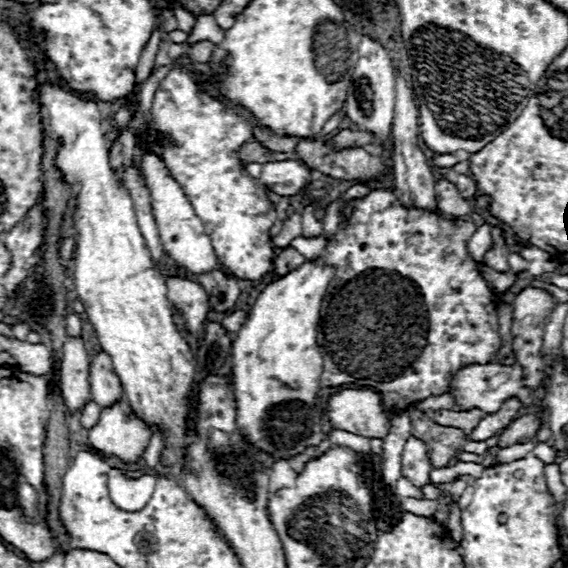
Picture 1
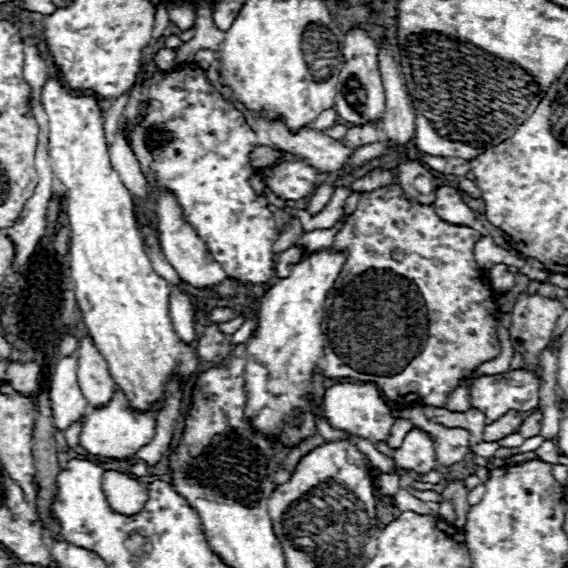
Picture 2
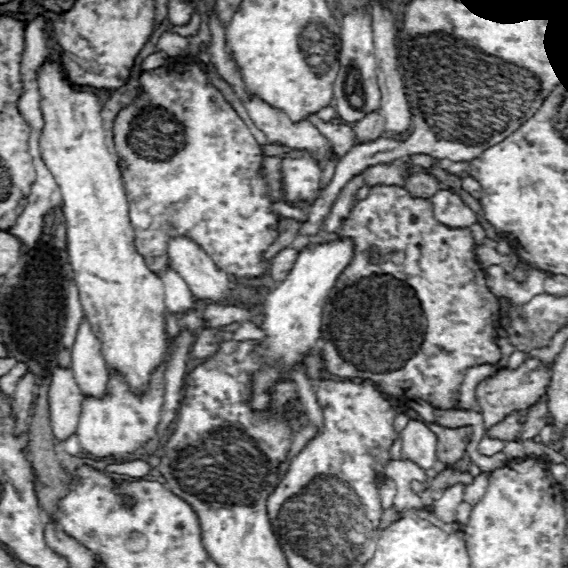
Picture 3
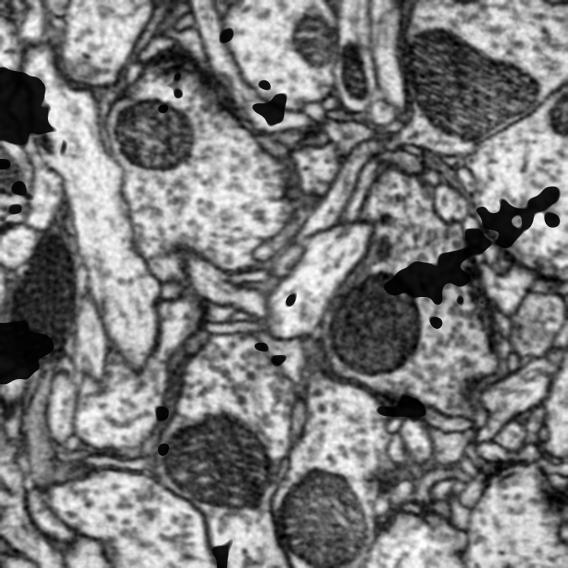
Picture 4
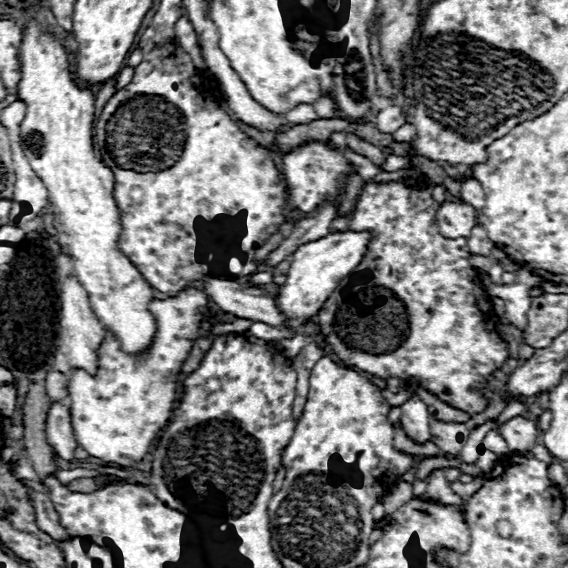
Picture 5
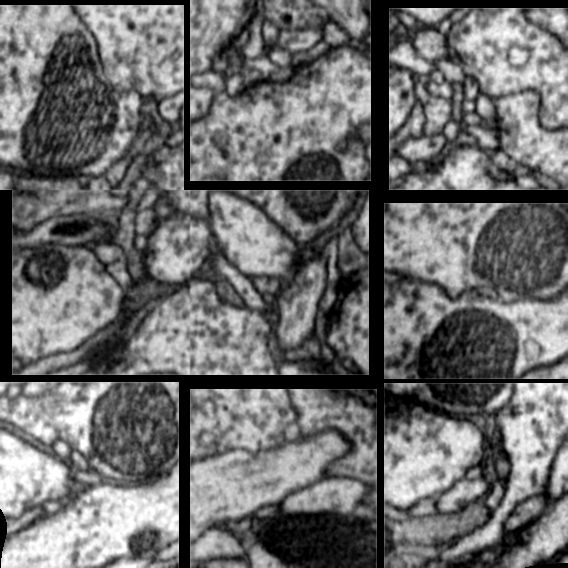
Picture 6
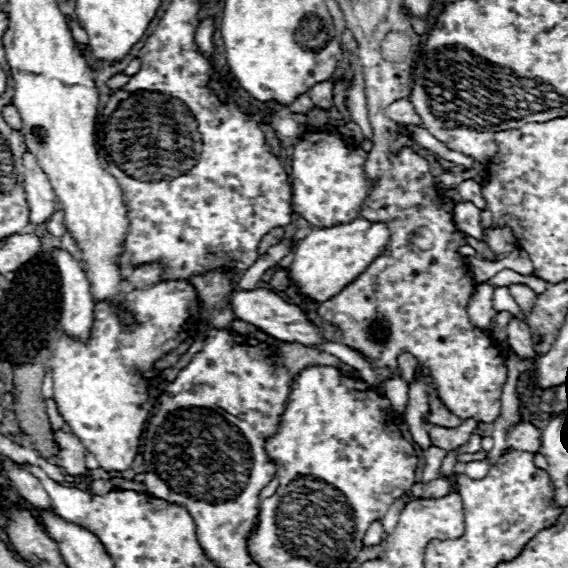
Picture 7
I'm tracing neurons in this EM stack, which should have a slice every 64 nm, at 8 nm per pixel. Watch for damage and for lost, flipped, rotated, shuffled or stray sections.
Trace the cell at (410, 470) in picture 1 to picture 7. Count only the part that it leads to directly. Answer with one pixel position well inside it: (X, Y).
(415, 415)

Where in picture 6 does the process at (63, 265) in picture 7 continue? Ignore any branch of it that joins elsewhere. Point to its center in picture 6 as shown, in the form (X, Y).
(328, 495)

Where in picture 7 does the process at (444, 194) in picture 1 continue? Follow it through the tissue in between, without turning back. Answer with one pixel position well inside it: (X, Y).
(467, 217)

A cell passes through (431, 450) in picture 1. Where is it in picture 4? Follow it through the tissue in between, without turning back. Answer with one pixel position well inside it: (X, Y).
(448, 448)

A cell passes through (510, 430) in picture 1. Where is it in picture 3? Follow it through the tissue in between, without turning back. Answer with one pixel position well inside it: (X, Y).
(536, 420)

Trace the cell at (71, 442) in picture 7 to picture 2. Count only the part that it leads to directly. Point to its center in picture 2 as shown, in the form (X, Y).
(69, 404)

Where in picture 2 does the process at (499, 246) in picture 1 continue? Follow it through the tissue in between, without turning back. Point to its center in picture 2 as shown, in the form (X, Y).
(501, 281)

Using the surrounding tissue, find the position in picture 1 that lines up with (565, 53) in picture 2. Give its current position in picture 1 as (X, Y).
(557, 48)

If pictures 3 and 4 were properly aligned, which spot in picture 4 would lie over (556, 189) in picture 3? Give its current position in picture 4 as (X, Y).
(541, 183)

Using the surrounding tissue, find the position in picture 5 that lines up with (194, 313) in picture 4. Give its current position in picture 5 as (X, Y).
(202, 318)

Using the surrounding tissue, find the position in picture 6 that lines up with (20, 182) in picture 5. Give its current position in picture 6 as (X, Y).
(201, 556)

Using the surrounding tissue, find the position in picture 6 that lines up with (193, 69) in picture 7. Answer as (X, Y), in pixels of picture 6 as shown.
(65, 393)

